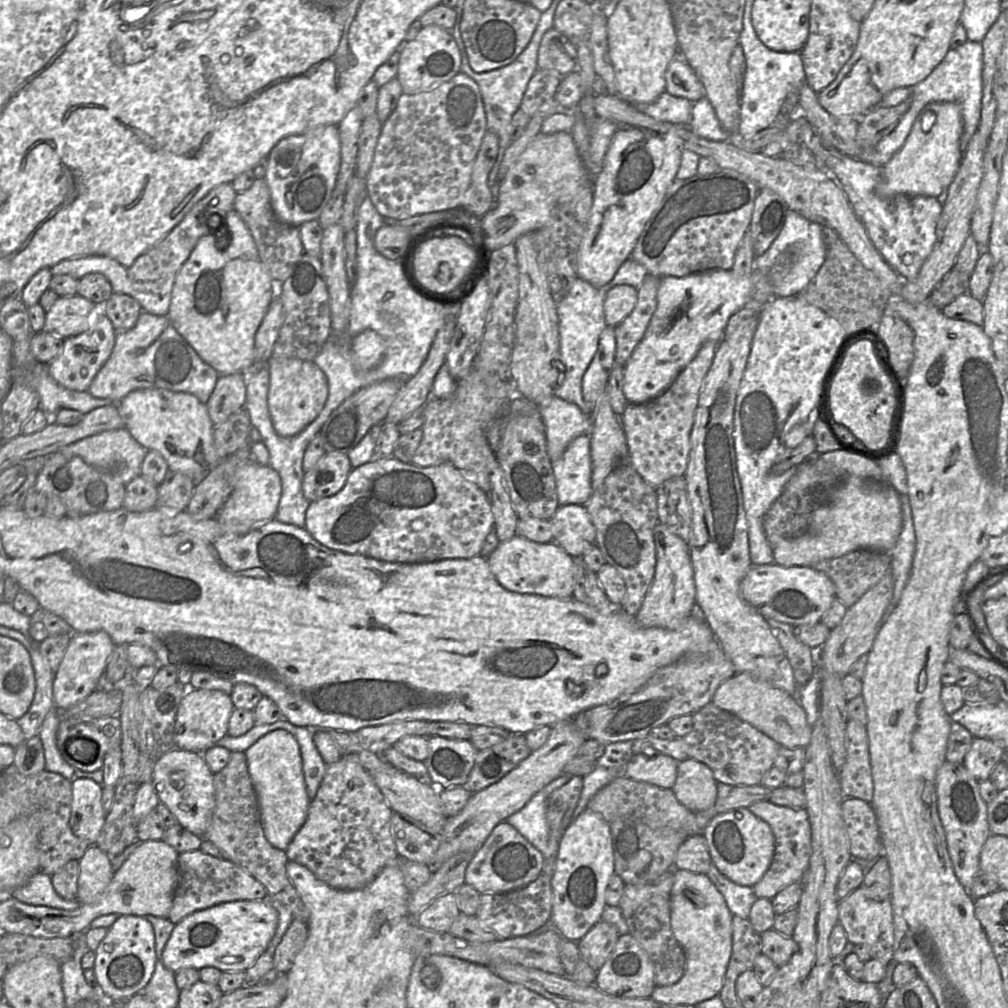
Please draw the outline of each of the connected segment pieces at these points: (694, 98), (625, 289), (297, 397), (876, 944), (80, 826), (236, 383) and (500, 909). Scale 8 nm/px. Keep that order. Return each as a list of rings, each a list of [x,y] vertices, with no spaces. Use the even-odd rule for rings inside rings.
[[[676,57],[667,67],[666,91],[695,103],[704,96],[705,88],[695,71],[682,57]]]
[[[622,284],[610,289],[604,301],[607,326],[616,327],[634,310],[638,301],[638,289]]]
[[[271,357],[267,363],[270,371],[268,408],[275,431],[283,437],[300,433],[320,414],[328,398],[328,382],[324,372],[312,361],[298,358]]]
[[[860,886],[839,902],[838,921],[844,927],[848,942],[865,944],[871,957],[881,961],[886,966],[894,962],[894,920],[891,900],[875,901],[869,899]]]
[[[90,778],[73,779],[69,820],[72,832],[89,845],[95,845],[106,816],[102,806],[102,784]]]
[[[245,374],[220,375],[207,401],[206,408],[214,425],[244,408],[246,403]]]
[[[542,872],[536,880],[528,885],[499,893],[483,893],[476,917],[481,926],[493,932],[498,939],[510,939],[527,936],[544,926],[551,920],[553,892],[552,877]]]

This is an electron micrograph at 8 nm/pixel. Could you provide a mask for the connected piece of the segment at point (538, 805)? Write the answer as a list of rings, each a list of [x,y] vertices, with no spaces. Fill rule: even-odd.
[[[561,774],[537,792],[522,809],[506,819],[543,854],[545,859],[550,857],[548,846],[550,828],[546,818],[546,799],[554,790],[566,784],[571,776],[573,775]]]

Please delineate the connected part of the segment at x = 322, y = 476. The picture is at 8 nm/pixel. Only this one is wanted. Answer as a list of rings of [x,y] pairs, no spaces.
[[[326,453],[316,465],[304,473],[302,490],[309,502],[330,497],[338,493],[345,485],[353,469],[345,453]]]

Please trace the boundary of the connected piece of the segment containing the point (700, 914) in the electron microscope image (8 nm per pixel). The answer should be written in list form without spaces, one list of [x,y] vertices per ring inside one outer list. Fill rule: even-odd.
[[[675,869],[671,928],[686,953],[686,970],[675,984],[656,986],[650,996],[653,1000],[670,1005],[697,1005],[720,994],[732,954],[732,917],[723,895],[707,874]]]

